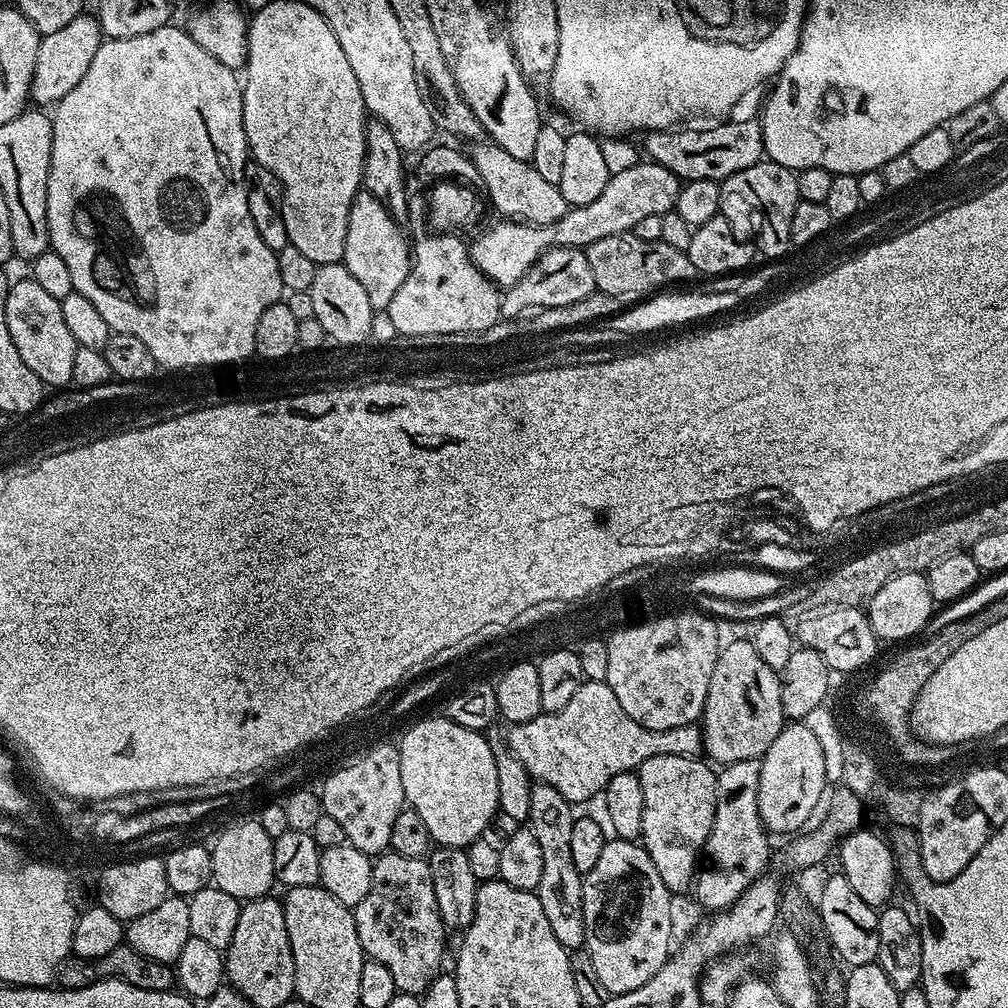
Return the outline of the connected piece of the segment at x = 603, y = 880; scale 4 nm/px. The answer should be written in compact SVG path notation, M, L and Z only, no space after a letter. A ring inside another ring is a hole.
M619 838L609 839L605 843L598 862L594 864L594 870L583 873L582 883L584 885L584 889L582 890L582 902L584 903L584 948L586 949L586 953L588 952L589 962L592 963L590 965L592 975L598 978L598 982L604 987L605 993L614 996L621 996L624 992L629 992L630 990L638 990L638 986L645 984L668 961L670 955L668 939L672 936L672 916L668 913L668 899L670 899L670 896L664 887L662 878L658 878L656 867L652 865L648 851L639 843L631 840L621 840Z

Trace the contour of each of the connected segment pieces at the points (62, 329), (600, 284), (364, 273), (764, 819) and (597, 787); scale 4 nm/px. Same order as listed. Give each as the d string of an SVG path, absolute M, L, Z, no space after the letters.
M24 278L9 287L4 309L10 338L22 362L30 370L34 370L34 374L38 374L40 381L49 389L67 389L72 384L74 354L78 345L74 334L70 334L66 327L66 320L62 318L60 301L50 298L50 294L46 294L46 290L38 286L38 282Z
M631 234L607 236L588 245L586 251L590 262L590 271L594 273L597 292L610 295L622 295L637 292L641 298L647 298L669 286L676 286L679 280L688 280L697 275L696 267L690 262L683 247L675 248L661 238L642 242L642 238Z
M367 190L356 193L350 206L342 263L354 278L358 278L358 282L362 282L362 290L366 290L366 298L370 298L374 310L387 310L394 294L402 290L410 271L410 240L408 244L400 228L386 204L374 193Z
M803 722L789 723L774 738L760 760L756 791L760 822L769 833L795 834L806 818L810 818L810 810L814 810L814 806L818 806L818 802L826 795L824 784L828 776L824 758L818 738Z
M585 680L561 712L535 716L530 722L513 724L507 730L507 751L516 763L533 781L548 784L572 806L577 806L591 796L599 797L614 774L639 769L640 764L650 758L648 736L644 736L644 728L632 721L626 710L622 710L618 698L614 698L614 690L610 690L603 680Z

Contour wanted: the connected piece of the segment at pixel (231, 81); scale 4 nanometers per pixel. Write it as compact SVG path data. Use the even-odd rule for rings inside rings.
M172 27L150 30L150 34L138 34L134 38L105 39L98 54L94 54L94 62L90 62L90 70L86 70L82 82L78 82L70 94L55 101L56 112L51 113L52 149L46 190L48 242L51 251L66 262L72 290L94 302L98 314L106 318L113 333L134 334L134 338L141 340L146 350L154 354L161 369L236 366L255 353L258 318L280 300L284 283L282 274L278 274L276 253L262 242L254 218L250 218L249 185L244 184L244 163L249 163L250 153L244 129L241 81L236 81L237 73L233 69L222 66L222 62L195 44L183 27Z

